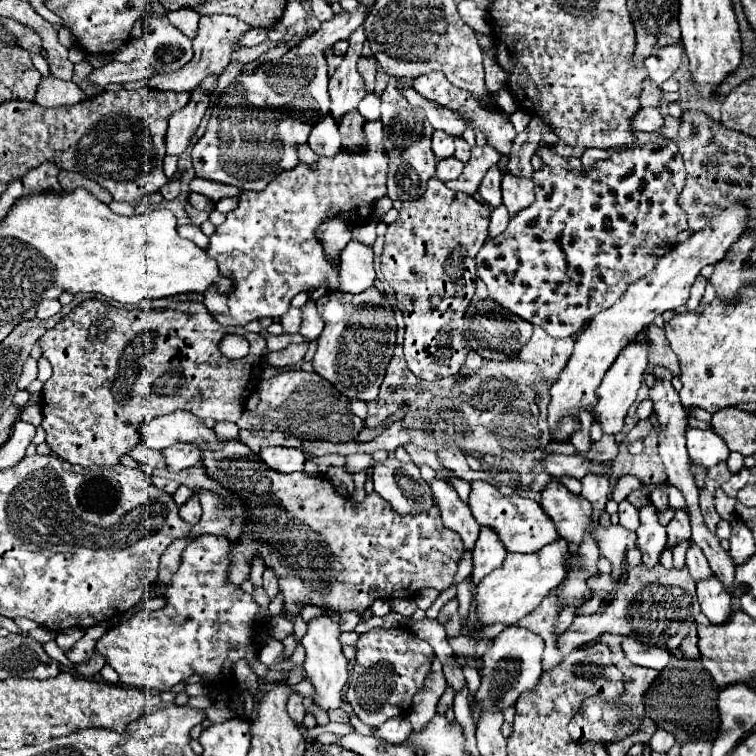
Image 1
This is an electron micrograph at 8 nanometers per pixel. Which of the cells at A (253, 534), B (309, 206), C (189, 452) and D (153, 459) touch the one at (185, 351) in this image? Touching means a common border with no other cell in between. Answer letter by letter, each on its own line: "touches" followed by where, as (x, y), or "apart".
A: touches (167, 414)
B: touches (217, 320)
C: apart
D: touches (134, 447)

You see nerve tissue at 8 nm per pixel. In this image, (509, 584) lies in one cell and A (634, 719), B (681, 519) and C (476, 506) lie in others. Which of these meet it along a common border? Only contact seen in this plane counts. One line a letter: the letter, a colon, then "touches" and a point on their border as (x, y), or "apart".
A: apart
B: apart
C: touches (533, 551)

